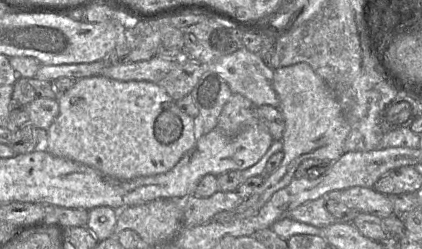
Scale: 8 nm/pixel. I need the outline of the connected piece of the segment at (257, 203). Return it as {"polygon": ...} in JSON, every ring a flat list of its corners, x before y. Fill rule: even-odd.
{"polygon":[[296,63,274,70,273,88,279,99,278,108,285,119,285,129,280,139,284,158,280,166,265,175,263,184,238,207,219,212,212,221,233,223,256,215,274,193,283,189,294,178,294,173,305,159,336,161,344,153,344,143,350,125,326,82,307,63]]}

